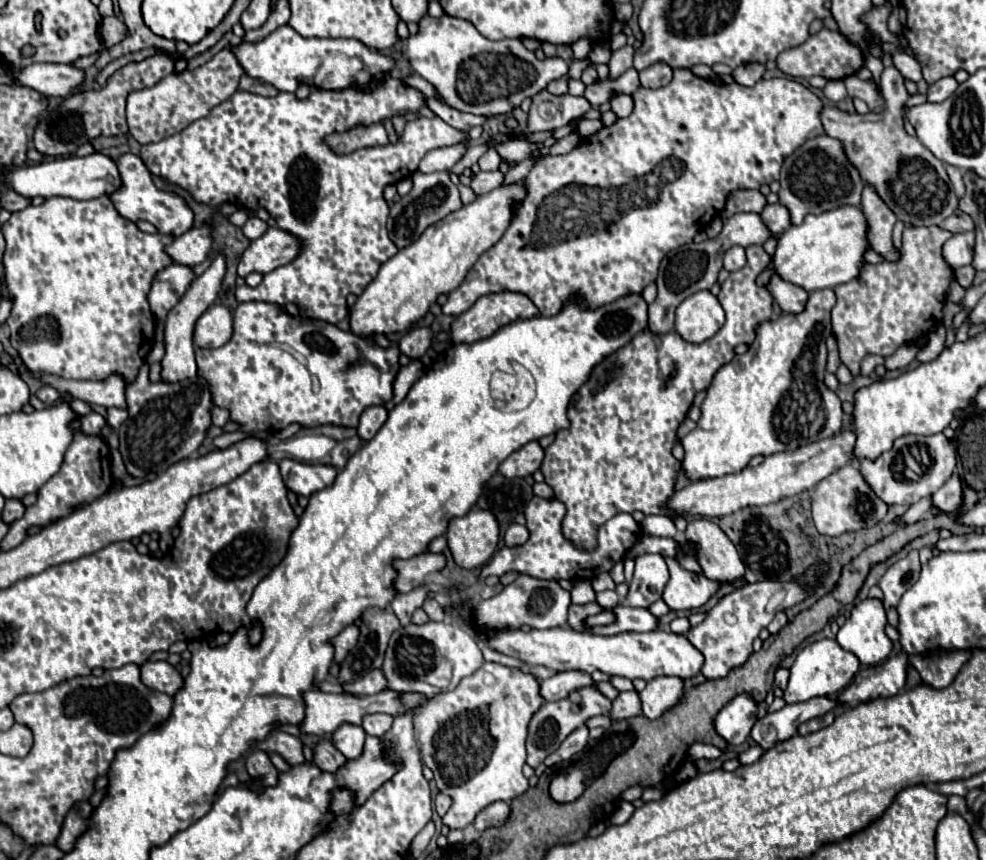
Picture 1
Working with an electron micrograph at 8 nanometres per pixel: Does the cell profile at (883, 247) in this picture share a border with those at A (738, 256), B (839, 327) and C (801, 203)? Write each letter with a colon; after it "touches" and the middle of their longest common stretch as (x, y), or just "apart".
A: apart
B: touches (894, 261)
C: touches (861, 195)

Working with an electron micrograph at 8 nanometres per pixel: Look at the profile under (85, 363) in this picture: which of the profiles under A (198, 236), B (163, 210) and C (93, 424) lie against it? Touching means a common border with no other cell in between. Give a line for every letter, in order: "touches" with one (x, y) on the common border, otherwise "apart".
A: touches (167, 253)
B: touches (118, 212)
C: apart

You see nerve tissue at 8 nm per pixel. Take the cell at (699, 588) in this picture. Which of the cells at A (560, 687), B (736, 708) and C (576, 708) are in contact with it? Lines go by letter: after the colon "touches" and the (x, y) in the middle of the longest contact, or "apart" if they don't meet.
A: apart
B: apart
C: apart

